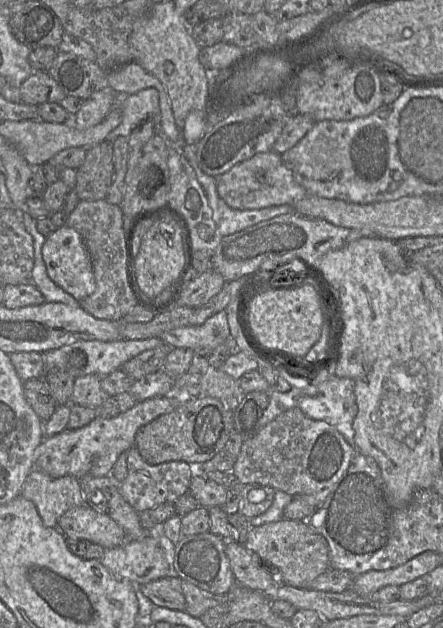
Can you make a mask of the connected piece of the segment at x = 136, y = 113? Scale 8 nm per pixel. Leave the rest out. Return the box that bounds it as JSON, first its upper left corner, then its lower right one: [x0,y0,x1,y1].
[106,88,161,142]

